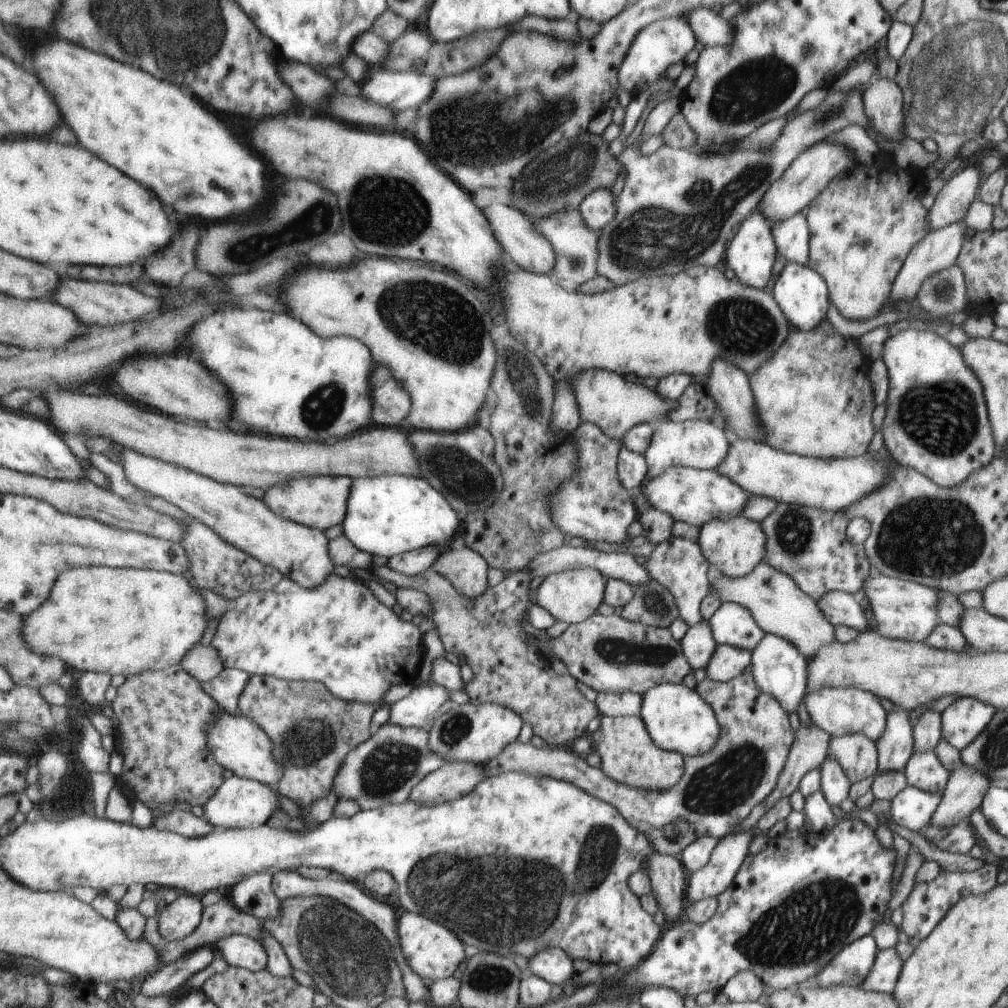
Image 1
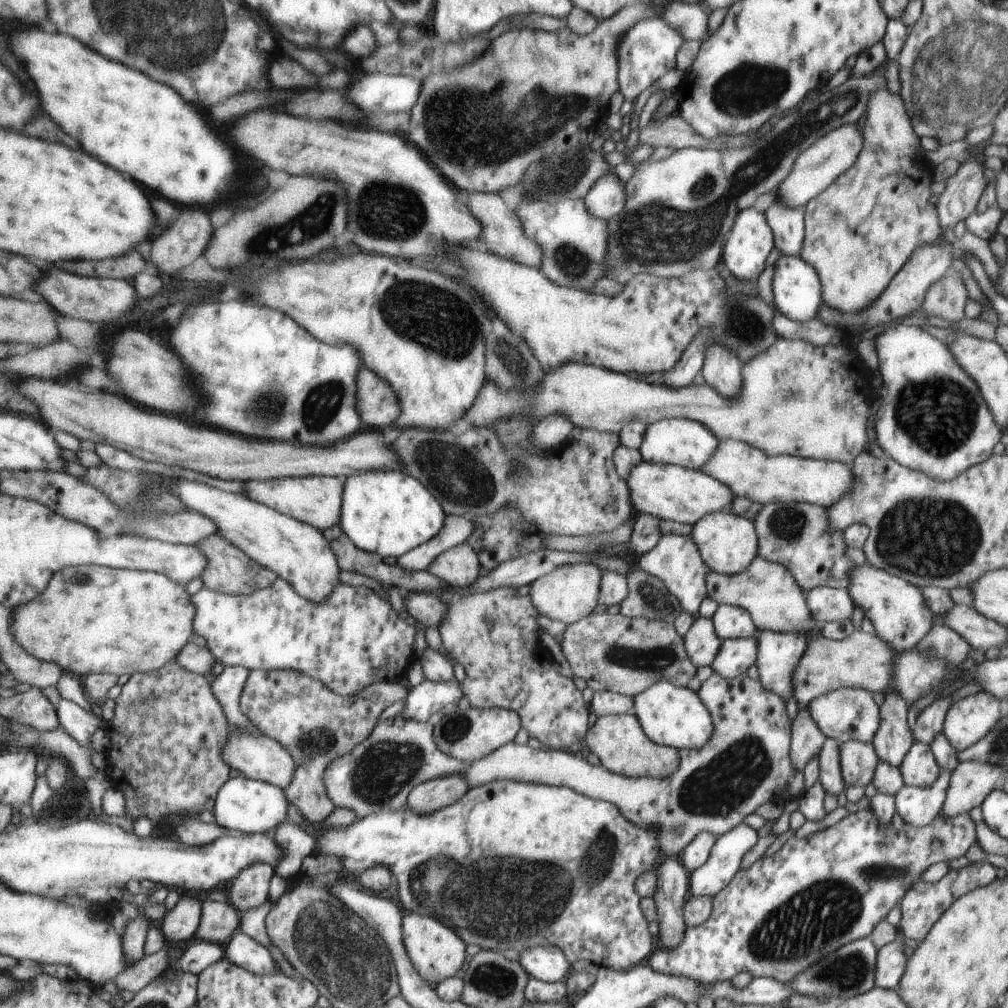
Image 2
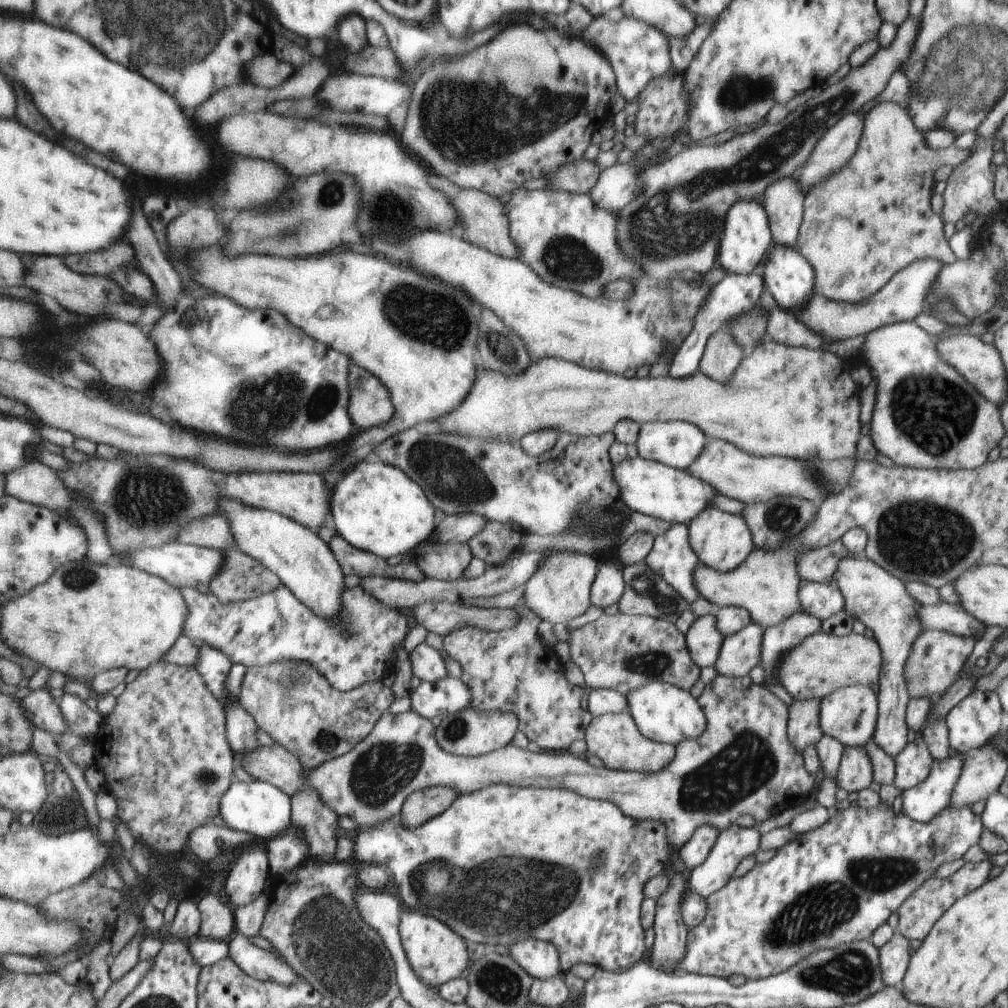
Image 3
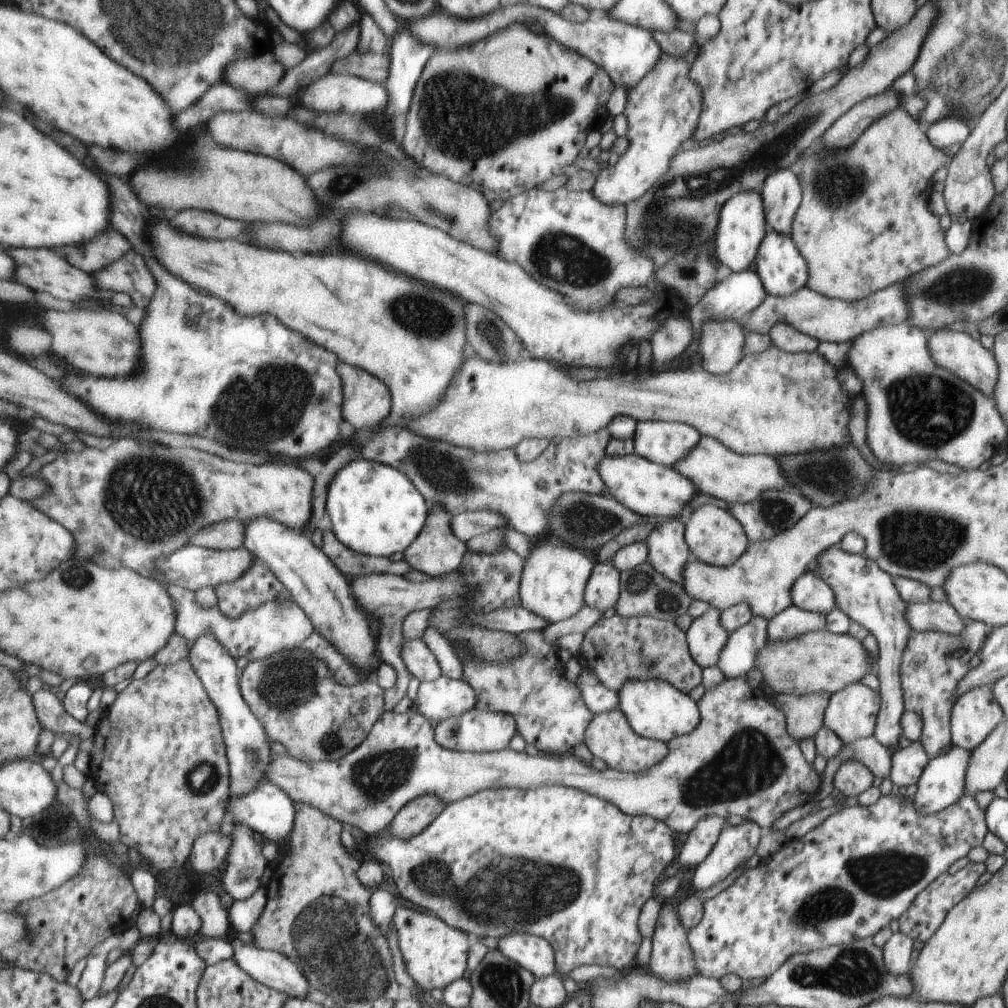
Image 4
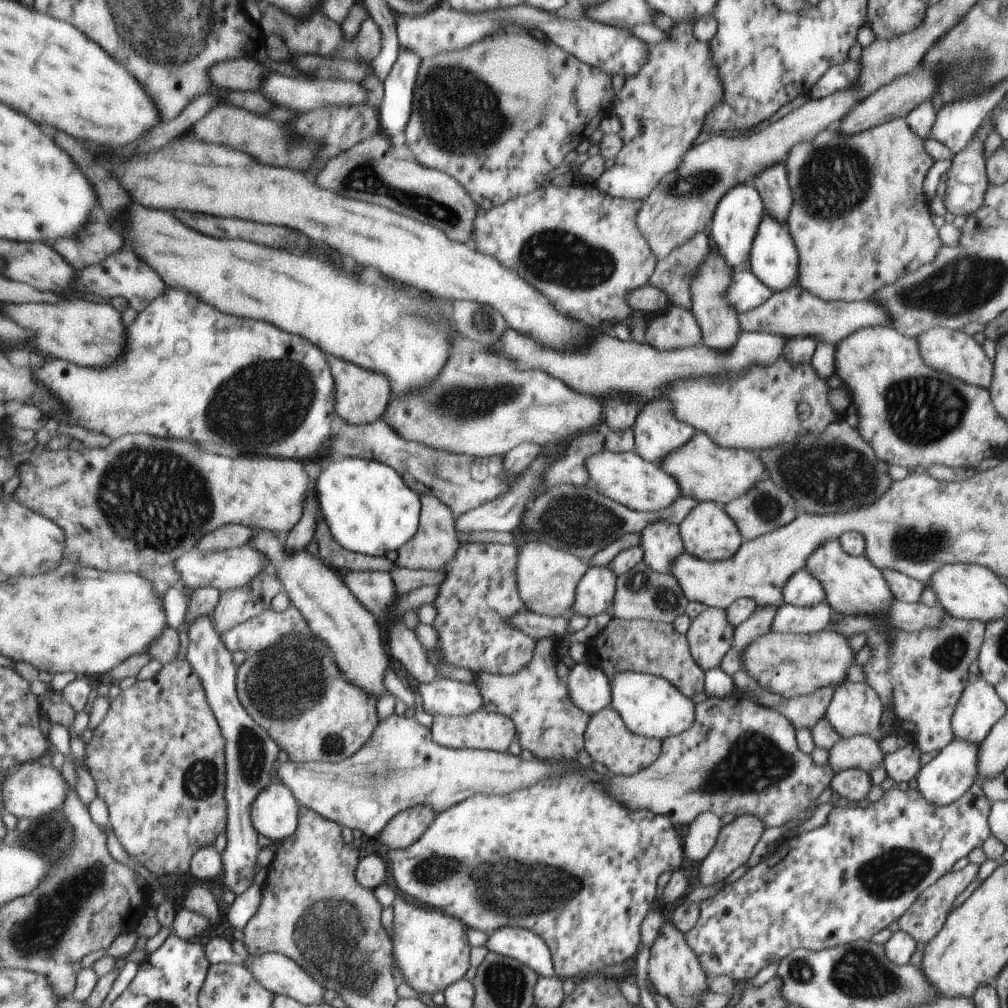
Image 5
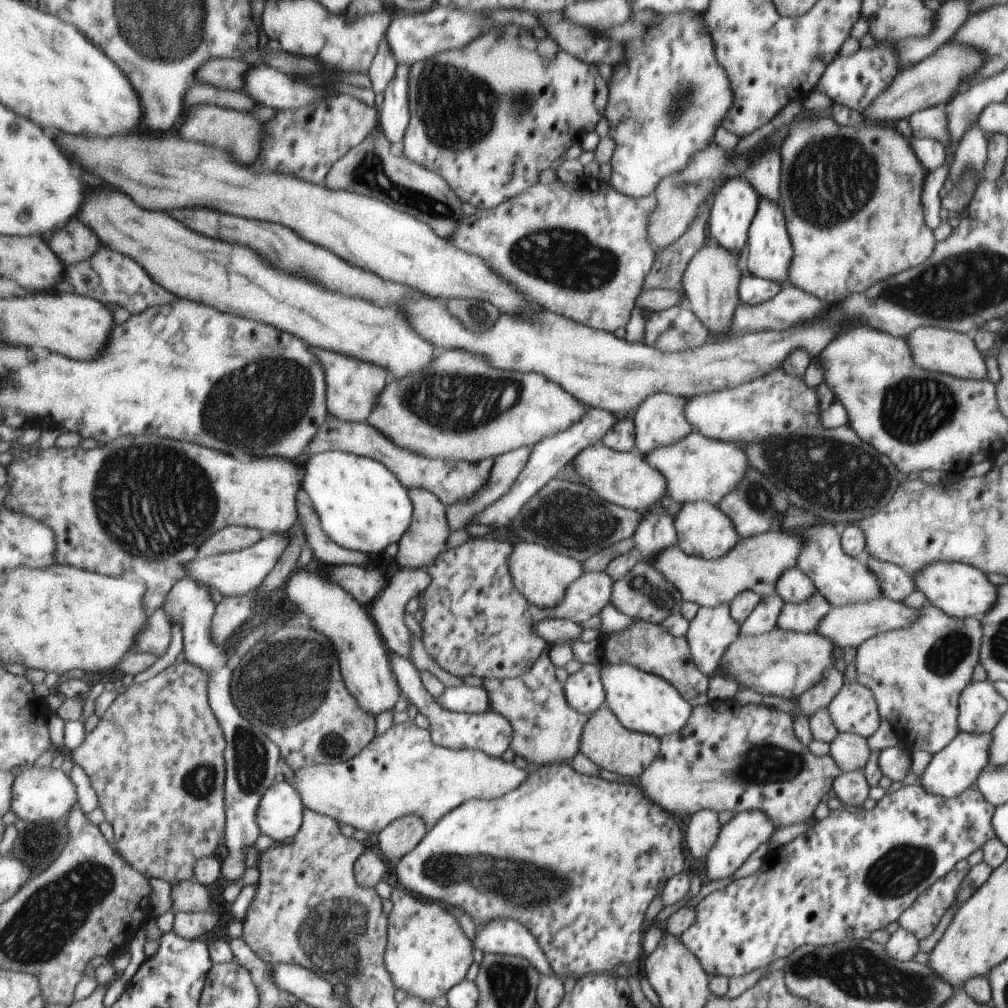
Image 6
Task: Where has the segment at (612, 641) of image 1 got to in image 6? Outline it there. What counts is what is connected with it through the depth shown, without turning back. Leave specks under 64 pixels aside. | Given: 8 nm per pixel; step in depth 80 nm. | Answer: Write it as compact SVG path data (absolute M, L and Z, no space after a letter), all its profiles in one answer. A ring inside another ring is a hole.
M636 621L622 632L622 644L624 642L630 644L630 650L628 650L628 646L622 650L622 660L626 658L626 652L632 654L636 650L638 654L635 657L638 659L638 663L635 667L648 673L654 673L669 682L686 702L696 696L707 694L710 678L702 674L693 663L687 637L672 636L663 628L662 624Z

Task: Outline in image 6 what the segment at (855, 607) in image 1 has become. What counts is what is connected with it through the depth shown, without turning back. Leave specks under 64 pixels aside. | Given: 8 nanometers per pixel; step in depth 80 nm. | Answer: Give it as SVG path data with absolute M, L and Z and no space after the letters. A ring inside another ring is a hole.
M798 568L786 570L776 584L776 592L784 603L798 604L815 592L813 580Z

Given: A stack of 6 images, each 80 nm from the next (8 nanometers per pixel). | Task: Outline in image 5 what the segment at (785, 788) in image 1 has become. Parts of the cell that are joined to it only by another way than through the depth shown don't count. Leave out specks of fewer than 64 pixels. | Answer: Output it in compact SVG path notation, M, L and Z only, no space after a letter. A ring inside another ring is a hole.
M832 685L815 690L809 695L786 698L776 693L766 692L762 687L757 686L754 690L746 690L740 694L745 694L755 703L781 711L786 718L790 719L796 729L811 730L818 720L825 716L836 689Z

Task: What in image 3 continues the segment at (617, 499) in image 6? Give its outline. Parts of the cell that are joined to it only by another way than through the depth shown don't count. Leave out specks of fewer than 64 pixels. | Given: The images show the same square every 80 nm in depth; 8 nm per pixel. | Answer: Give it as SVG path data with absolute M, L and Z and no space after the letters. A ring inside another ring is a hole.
M636 458L613 463L613 479L619 488L618 501L631 512L642 513L669 523L688 526L702 510L711 506L711 498L718 495L709 483L691 475L687 470L666 466L658 460Z

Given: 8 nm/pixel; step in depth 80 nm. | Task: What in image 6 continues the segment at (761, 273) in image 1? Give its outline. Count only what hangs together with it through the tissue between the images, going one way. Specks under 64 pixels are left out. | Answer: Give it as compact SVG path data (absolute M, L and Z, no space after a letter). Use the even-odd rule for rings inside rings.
M743 176L730 177L710 198L710 214L707 224L708 237L726 247L730 252L741 253L748 236L748 229L760 206L757 189Z

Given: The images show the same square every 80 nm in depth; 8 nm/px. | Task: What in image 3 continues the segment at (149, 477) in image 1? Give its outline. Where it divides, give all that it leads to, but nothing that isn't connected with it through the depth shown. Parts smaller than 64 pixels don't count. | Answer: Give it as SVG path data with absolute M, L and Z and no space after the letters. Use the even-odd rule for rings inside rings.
M227 499L221 501L221 505L223 506L221 514L226 515L232 521L238 548L256 557L266 567L277 572L283 580L284 586L293 590L293 593L297 594L297 597L305 602L306 606L309 606L324 620L336 623L337 619L343 618L343 611L345 610L343 597L348 589L348 586L346 586L347 574L341 562L337 559L337 555L334 554L332 547L318 536L317 531L313 531L310 527L304 526L283 514L268 509L254 508L240 501Z

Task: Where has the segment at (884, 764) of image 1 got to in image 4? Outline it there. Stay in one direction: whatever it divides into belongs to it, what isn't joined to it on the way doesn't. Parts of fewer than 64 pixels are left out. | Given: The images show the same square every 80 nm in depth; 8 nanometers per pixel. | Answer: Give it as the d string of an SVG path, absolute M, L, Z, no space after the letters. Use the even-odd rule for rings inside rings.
M839 545L831 546L815 559L815 574L829 584L835 594L835 606L851 619L862 624L875 637L879 644L879 658L876 664L877 677L882 695L881 714L877 718L874 736L878 742L890 750L898 744L902 736L900 718L905 710L904 692L901 686L901 658L910 642L912 627L905 618L908 612L906 604L894 586L892 576L882 571L876 562L865 555L853 555L843 551Z

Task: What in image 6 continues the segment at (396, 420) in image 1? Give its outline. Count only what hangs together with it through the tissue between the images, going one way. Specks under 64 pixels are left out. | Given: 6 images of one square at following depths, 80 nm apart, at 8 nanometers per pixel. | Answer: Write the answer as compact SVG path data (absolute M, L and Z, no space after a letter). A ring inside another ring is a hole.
M318 348L321 361L326 364L325 371L328 378L329 394L328 406L332 416L337 416L345 421L364 423L370 413L377 408L377 402L384 392L384 386L391 378L390 372L383 366L371 362L346 356L334 350Z

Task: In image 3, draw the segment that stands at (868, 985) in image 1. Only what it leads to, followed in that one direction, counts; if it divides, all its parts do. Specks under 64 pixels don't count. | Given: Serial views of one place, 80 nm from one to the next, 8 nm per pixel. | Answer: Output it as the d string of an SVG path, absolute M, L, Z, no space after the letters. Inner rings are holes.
M897 930L879 950L885 986L899 988L911 959L910 941Z

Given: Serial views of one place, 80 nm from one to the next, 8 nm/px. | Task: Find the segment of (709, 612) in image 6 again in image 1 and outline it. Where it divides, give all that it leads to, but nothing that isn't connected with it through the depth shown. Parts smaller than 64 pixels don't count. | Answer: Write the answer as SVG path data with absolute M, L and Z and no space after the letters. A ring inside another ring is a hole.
M707 620L691 626L681 640L682 652L686 655L693 672L696 669L705 669L718 648L713 631Z

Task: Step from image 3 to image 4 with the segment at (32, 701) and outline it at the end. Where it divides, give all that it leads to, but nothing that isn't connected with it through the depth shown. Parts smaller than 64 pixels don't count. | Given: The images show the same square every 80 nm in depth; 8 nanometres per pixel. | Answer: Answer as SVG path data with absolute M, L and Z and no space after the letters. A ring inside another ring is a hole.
M45 686L35 694L35 705L43 726L51 728L57 735L68 737L78 734L84 740L96 738L97 727L88 727L70 714L58 690Z

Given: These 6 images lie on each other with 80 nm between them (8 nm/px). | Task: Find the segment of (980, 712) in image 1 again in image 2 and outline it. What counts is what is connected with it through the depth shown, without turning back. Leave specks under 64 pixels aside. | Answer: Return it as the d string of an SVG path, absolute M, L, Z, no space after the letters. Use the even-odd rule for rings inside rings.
M980 691L952 704L947 712L944 734L956 750L966 750L981 741L1000 717L1000 700Z

